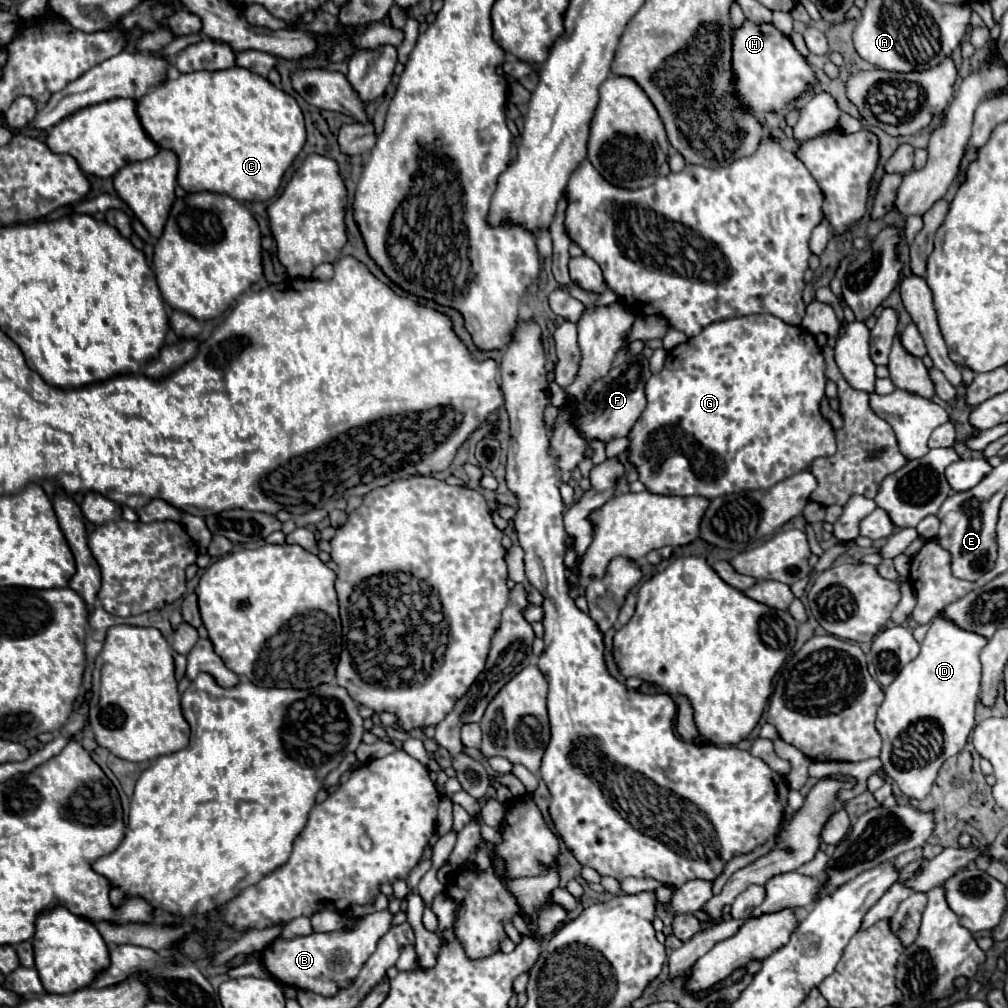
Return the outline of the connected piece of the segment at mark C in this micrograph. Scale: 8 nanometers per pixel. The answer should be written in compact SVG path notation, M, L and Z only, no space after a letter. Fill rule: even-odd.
M227 68L223 72L189 72L189 74L179 74L173 80L167 80L159 86L153 88L153 92L145 94L139 102L137 102L137 116L141 120L143 130L147 132L147 136L165 150L173 150L179 158L179 174L177 174L177 184L185 190L185 192L217 192L217 194L227 194L233 200L239 202L261 202L261 200L269 200L271 196L275 196L281 178L285 174L285 170L291 166L291 162L295 160L295 156L301 152L303 144L305 144L305 122L303 122L303 114L301 108L297 104L297 100L293 96L289 96L287 92L275 88L267 78L255 76L253 72L245 70L245 68Z

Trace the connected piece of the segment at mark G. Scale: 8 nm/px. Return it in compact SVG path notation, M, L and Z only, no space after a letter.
M751 314L751 316L719 320L703 328L701 334L669 350L661 372L651 374L651 378L647 380L645 384L647 406L627 434L629 438L627 460L631 466L635 466L639 474L639 482L645 486L645 490L653 494L661 494L661 496L701 496L701 498L711 500L717 496L743 492L743 490L767 490L775 486L779 480L785 480L787 476L807 470L815 458L829 458L835 454L835 430L831 422L821 414L821 400L825 396L825 384L827 384L827 376L825 376L825 360L823 360L821 348L815 336L807 332L803 326L785 324L783 320L771 314Z

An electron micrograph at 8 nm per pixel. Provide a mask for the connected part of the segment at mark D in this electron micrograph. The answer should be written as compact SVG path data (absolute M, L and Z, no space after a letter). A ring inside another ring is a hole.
M935 616L919 656L885 688L885 700L875 722L883 740L879 758L885 776L909 798L923 800L929 794L941 764L965 748L975 728L975 704L981 692L979 654L985 644L987 640L983 636L963 632L949 620ZM923 722L931 728L921 728Z

